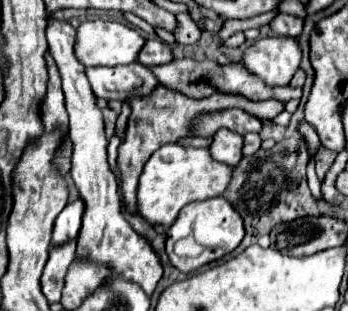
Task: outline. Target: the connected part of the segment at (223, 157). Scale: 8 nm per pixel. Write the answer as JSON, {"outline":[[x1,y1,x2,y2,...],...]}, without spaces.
{"outline":[[217,132,213,136,213,142,209,146,211,158,217,162,223,162,227,166,235,166,241,160,241,148,243,148,243,138,237,136,235,132]]}

